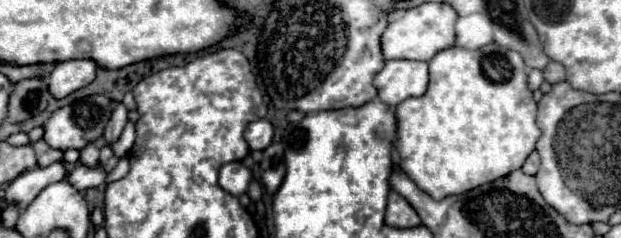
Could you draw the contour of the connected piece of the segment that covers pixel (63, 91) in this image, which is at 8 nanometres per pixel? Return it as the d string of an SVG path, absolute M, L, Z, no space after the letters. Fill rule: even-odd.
M66 60L58 62L48 78L50 94L54 98L66 98L68 94L88 86L96 78L98 64L94 60Z

